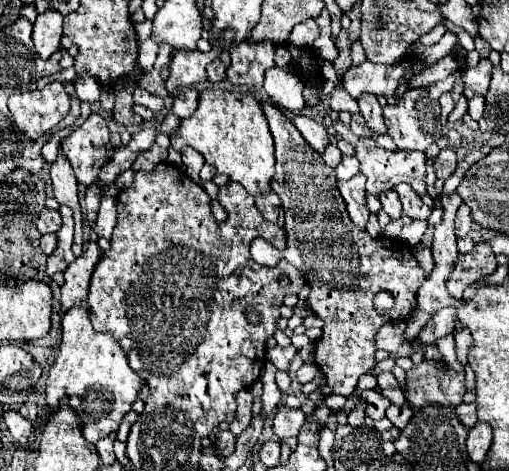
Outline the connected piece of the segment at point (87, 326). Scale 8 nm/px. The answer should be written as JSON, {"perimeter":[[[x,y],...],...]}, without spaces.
{"perimeter":[[[78,306],[70,308],[62,318],[62,340],[46,382],[48,406],[56,410],[62,398],[68,398],[70,404],[78,400],[78,416],[84,422],[84,438],[94,444],[118,430],[120,420],[132,410],[132,402],[142,386],[144,380],[130,368],[128,356],[114,336],[92,328],[90,310]]]}

